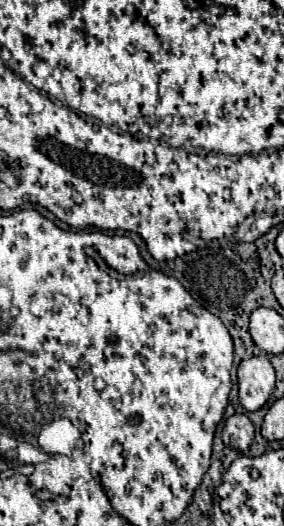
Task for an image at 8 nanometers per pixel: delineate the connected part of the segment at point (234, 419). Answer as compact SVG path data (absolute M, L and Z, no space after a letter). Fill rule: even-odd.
M232 414L226 418L224 422L224 430L222 430L222 440L226 446L236 448L240 452L248 450L248 446L254 440L254 426L248 420L246 414Z

